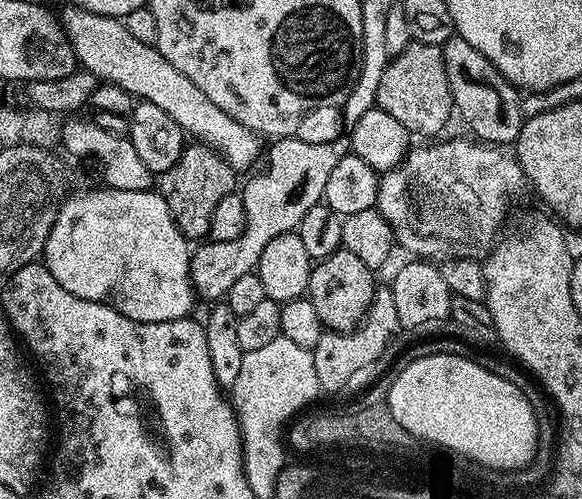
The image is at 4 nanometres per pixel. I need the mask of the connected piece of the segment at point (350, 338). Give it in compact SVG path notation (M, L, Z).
M377 289L368 315L355 330L349 330L346 334L325 332L316 347L311 350L314 356L314 372L318 372L321 391L325 395L356 394L359 390L366 389L371 382L378 381L396 358L395 352L388 349L400 333L402 327L391 289Z

